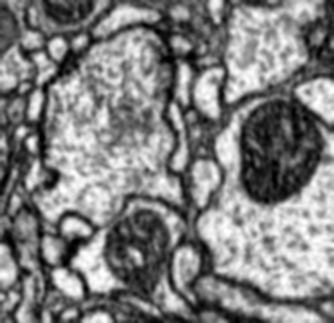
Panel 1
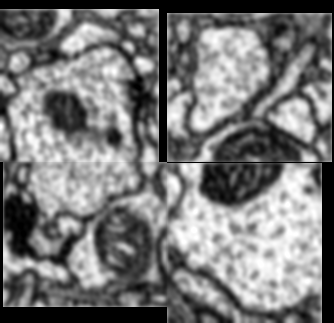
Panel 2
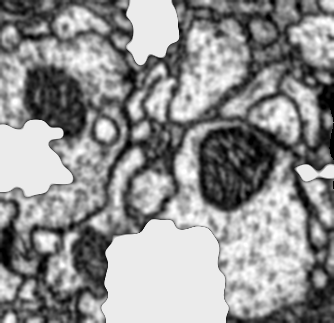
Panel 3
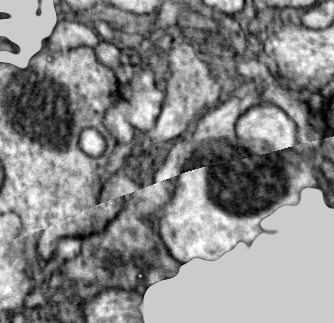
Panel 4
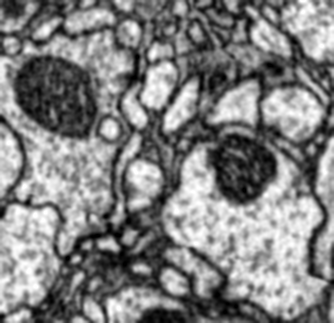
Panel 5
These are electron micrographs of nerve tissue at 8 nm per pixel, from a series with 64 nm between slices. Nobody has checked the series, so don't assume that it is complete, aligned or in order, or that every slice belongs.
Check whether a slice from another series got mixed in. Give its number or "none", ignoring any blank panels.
none

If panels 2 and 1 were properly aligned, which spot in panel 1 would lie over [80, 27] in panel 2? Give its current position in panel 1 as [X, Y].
[115, 6]

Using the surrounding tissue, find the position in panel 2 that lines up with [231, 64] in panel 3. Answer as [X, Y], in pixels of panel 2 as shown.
[244, 73]

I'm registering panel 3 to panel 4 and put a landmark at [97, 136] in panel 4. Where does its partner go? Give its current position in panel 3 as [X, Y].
[109, 125]

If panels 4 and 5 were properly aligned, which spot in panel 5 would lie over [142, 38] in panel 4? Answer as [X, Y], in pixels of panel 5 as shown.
[164, 10]

